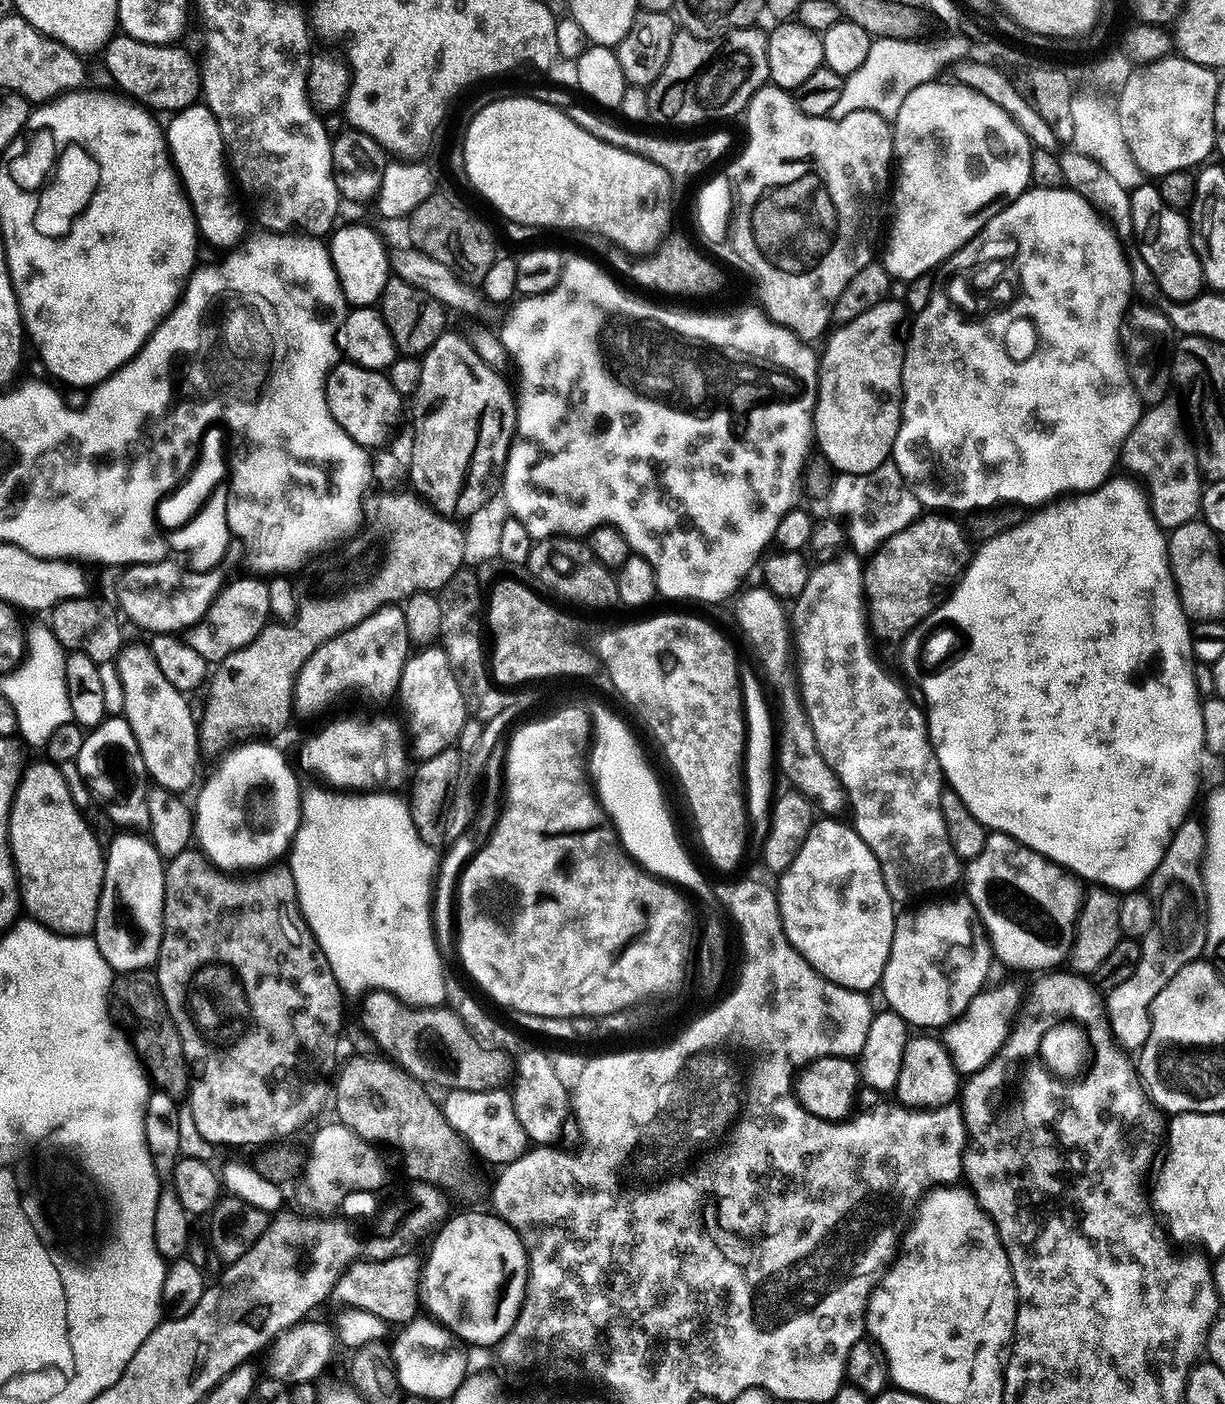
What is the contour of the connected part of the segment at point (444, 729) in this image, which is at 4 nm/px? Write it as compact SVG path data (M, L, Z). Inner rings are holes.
M424 646L417 654L409 655L408 661L404 663L404 669L400 675L400 687L398 696L401 696L405 708L408 710L408 720L406 726L410 735L410 748L413 753L417 752L420 760L434 758L434 754L442 754L442 750L453 747L459 741L460 731L464 721L469 719L470 713L464 699L462 690L456 681L456 675L451 666L448 665L448 655L440 646Z

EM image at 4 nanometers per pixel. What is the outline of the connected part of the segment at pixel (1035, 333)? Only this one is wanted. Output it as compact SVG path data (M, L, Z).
M1063 186L1059 188L1041 188L1029 187L1028 191L1023 192L1016 200L1010 200L1000 213L994 218L990 218L984 227L989 231L990 237L1000 238L1003 232L1010 232L1011 239L1017 239L1019 244L1023 245L1022 258L1026 266L1026 277L1024 280L1025 295L1020 303L1016 304L1016 308L1004 315L996 316L994 320L988 320L984 324L961 324L958 315L953 315L946 306L932 302L927 308L914 316L912 321L912 333L906 336L906 347L904 350L904 365L902 366L902 390L904 398L900 405L900 429L898 430L898 438L894 438L894 446L890 457L891 463L898 466L898 470L902 474L905 482L911 486L913 494L918 498L921 506L928 510L939 510L944 514L960 514L956 512L975 513L977 510L987 510L997 506L1029 506L1028 504L1036 504L1032 506L1044 506L1049 502L1055 501L1057 498L1063 497L1065 494L1083 494L1092 492L1095 488L1100 488L1113 475L1112 467L1117 467L1118 457L1120 455L1120 445L1124 439L1130 434L1130 430L1134 430L1134 426L1140 421L1142 415L1142 401L1136 392L1134 382L1128 373L1128 361L1124 355L1122 347L1122 325L1124 323L1124 313L1127 312L1130 301L1133 299L1131 270L1128 267L1128 260L1125 256L1125 249L1122 247L1121 239L1116 236L1112 228L1102 219L1101 214L1096 210L1094 205L1076 192L1074 189Z

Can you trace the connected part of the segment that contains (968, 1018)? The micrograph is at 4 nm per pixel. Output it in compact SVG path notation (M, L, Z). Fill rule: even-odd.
M1012 980L1006 981L1005 984L994 984L981 990L972 999L967 1010L943 1029L944 1045L954 1062L956 1071L961 1074L980 1072L999 1057L1000 1049L1008 1041L1008 1035L1014 1027L1014 1021L1021 1011L1022 998L1020 1002L1019 986Z

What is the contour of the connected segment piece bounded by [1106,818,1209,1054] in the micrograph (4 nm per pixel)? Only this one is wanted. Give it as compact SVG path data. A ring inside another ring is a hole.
M1195 818L1181 822L1172 836L1166 854L1151 876L1146 891L1155 901L1156 913L1150 934L1140 941L1138 970L1126 978L1122 986L1111 989L1106 996L1107 1024L1112 1038L1125 1053L1132 1054L1143 1048L1152 1025L1152 1003L1158 990L1190 962L1205 955L1208 942L1208 895L1204 889L1204 853L1208 851L1208 830Z

